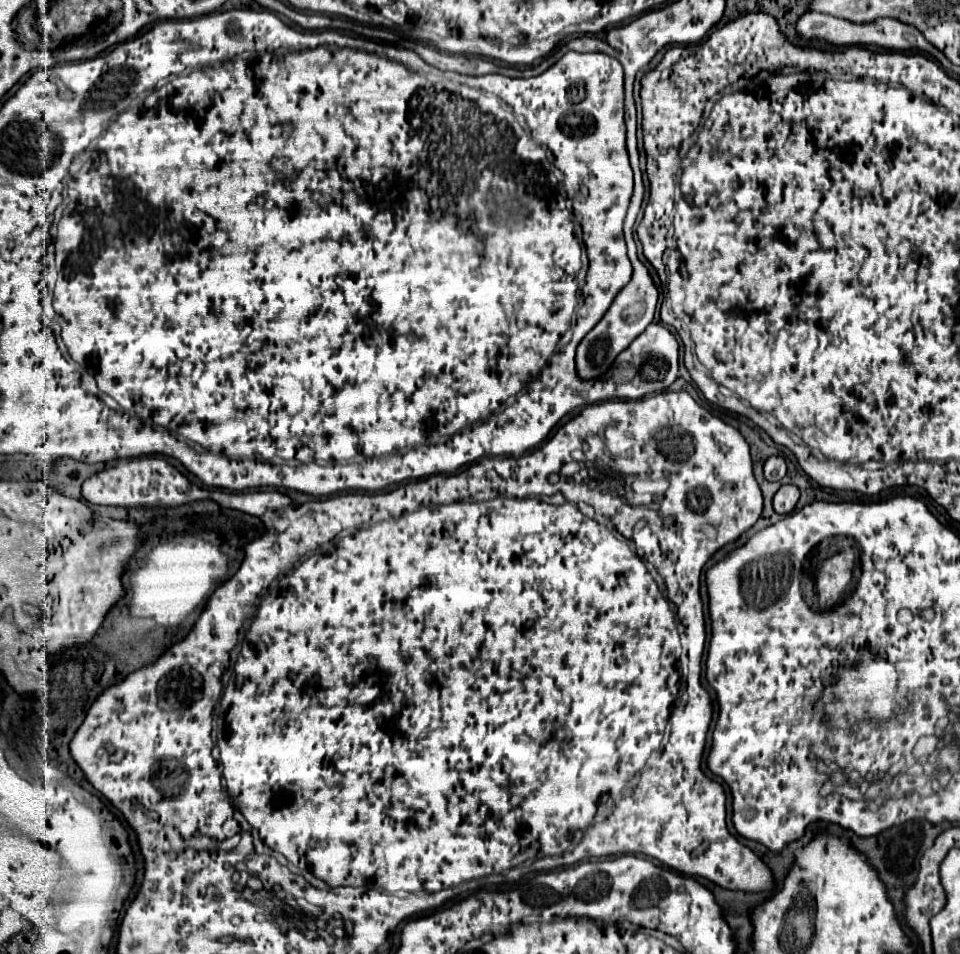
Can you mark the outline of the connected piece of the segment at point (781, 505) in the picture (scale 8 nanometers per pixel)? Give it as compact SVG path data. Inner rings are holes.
M791 483L781 485L779 491L773 497L773 509L777 513L781 513L781 515L787 515L787 513L791 513L795 509L797 501L799 501L799 489L795 485L791 485Z

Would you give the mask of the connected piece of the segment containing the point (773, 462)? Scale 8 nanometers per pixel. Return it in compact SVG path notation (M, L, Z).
M779 455L769 457L769 459L765 461L763 471L765 471L765 479L767 479L767 481L781 481L783 475L785 475L785 471L787 471L787 469L785 469L785 459L779 457Z

